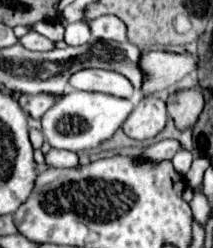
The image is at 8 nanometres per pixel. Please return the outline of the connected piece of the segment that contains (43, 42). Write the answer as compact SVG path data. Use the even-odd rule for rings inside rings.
M28 33L28 35L24 35L24 37L20 39L20 43L22 43L26 49L30 49L30 51L48 51L48 49L54 49L54 47L56 47L50 39L46 39L46 37L38 35L38 33Z

